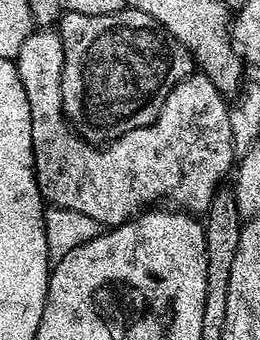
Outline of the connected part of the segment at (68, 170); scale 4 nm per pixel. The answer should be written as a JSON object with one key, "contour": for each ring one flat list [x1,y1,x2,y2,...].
{"contour":[[36,29,31,35,24,39,22,49,16,54,16,68,20,74,22,85,26,89,26,101,30,101,30,121,32,122,32,157,34,160,34,170,36,173,36,186,40,188,41,196,45,200,50,200,55,206,63,207,66,210,76,210,80,214,85,214,94,222,101,225,107,225,114,228,119,223,127,223,129,219,141,214,145,209,151,208,159,199,165,199,165,204,171,205,173,208,179,209,185,213,204,213,212,204,212,198,216,192,221,190,224,178,229,178,230,172,234,167,234,160,238,155,238,148,232,139,232,126,230,125,230,117,228,116,230,107,225,96,220,94,218,89,214,89,214,85,202,73,193,73,180,80,173,86,172,92,166,97,166,101,162,105,162,109,158,113,158,117,150,125,145,127,136,127,132,131,127,131,125,135,121,135,119,139,112,140,111,143,101,146,97,149,87,139,81,137,77,132,70,129,70,124,64,118,64,110,62,109,62,97,60,96,60,86,62,85,62,65,64,64,64,54,62,53,62,41,59,34,52,29]]}

